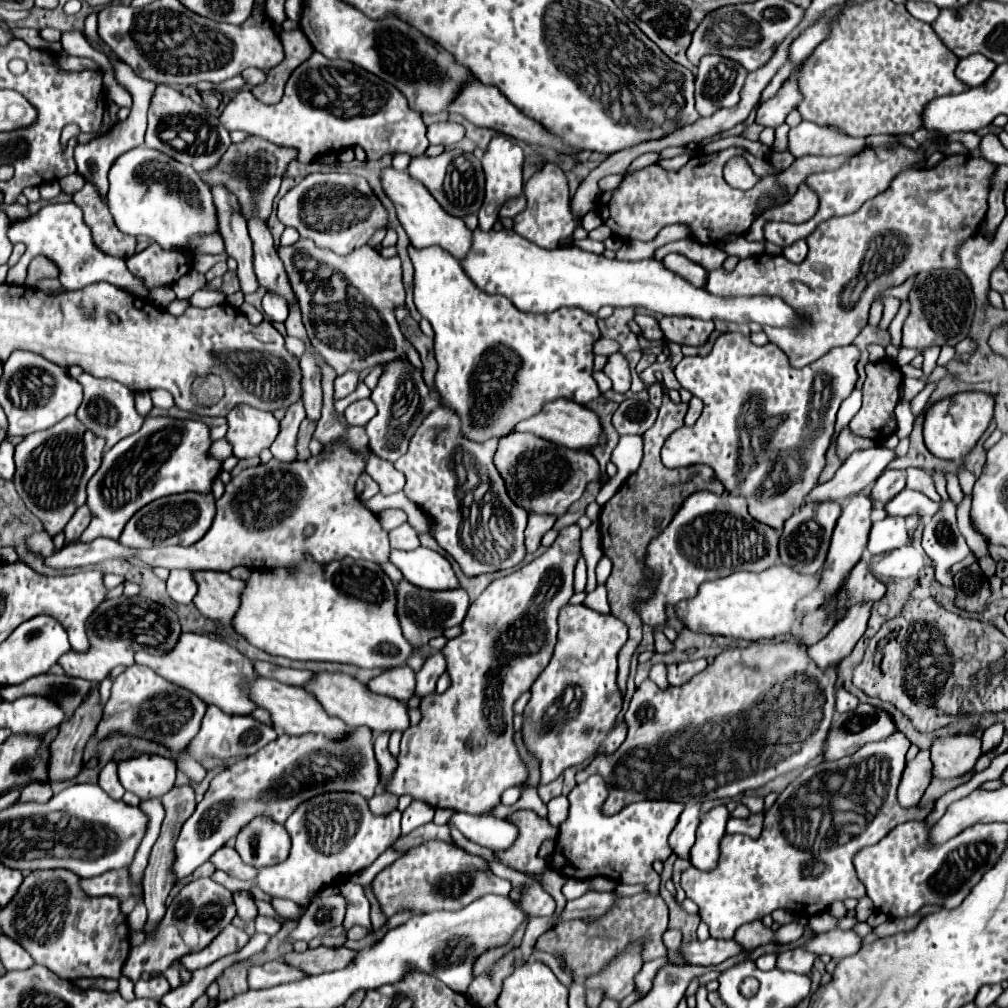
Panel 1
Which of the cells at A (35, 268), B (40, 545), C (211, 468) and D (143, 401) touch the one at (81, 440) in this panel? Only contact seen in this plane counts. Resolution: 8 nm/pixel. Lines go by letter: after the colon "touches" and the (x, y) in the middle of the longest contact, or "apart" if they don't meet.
A: apart
B: touches (47, 533)
C: touches (91, 477)
D: apart

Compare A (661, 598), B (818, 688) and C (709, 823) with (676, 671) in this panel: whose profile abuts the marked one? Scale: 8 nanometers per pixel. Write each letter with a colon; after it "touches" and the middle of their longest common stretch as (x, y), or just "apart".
A: apart
B: touches (690, 678)
C: apart

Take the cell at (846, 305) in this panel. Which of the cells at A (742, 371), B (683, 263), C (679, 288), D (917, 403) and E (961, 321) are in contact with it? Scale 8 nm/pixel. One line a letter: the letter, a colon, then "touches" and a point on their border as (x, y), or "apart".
A: touches (810, 362)
B: touches (706, 280)
C: touches (757, 295)
D: apart
E: touches (936, 268)

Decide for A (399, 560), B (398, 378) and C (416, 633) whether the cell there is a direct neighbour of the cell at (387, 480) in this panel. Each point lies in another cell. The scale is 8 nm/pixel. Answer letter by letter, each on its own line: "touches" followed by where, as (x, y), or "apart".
A: apart
B: touches (381, 457)
C: apart

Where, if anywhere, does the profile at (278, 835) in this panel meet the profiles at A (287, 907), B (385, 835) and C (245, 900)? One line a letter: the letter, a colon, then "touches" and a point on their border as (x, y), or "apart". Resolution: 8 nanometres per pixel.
A: apart
B: touches (288, 852)
C: apart

